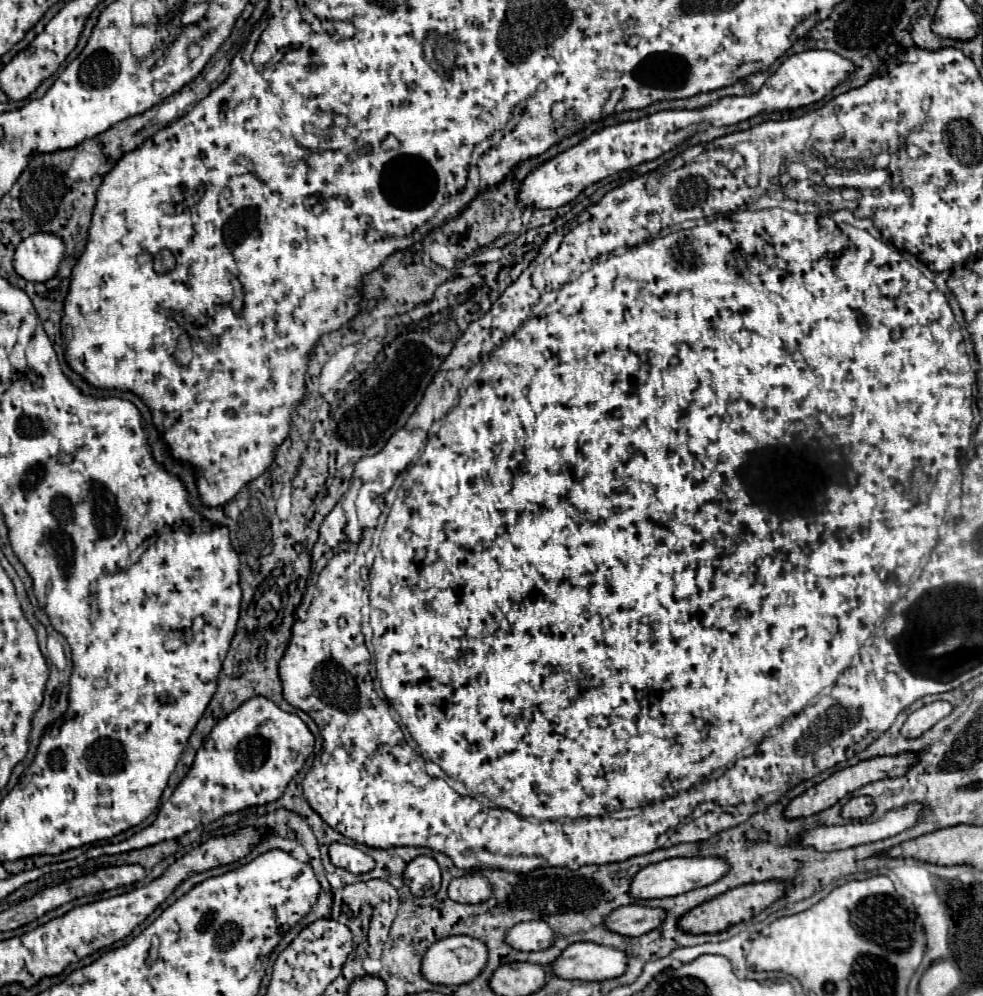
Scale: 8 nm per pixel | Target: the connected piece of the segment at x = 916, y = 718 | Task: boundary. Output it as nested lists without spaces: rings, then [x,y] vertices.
[[[931,702],[931,704],[927,704],[927,706],[909,714],[907,722],[901,728],[901,734],[907,736],[907,738],[917,738],[925,730],[929,730],[935,722],[949,716],[951,710],[953,710],[953,706],[949,702]]]

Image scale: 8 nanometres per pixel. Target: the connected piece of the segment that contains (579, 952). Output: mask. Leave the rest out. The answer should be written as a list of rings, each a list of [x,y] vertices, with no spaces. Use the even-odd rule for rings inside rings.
[[[575,942],[561,952],[551,968],[567,980],[609,980],[627,970],[627,960],[623,950],[595,942]]]

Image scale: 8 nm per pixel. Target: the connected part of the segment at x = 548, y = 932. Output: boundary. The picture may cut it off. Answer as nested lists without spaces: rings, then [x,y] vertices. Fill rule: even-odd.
[[[543,920],[521,922],[507,932],[507,944],[515,950],[531,952],[531,950],[547,950],[555,942],[557,934]]]

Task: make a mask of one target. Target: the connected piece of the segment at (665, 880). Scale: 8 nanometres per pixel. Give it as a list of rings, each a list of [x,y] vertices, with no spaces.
[[[691,856],[691,858],[667,858],[657,864],[649,864],[639,870],[639,874],[631,882],[631,894],[637,898],[667,898],[679,896],[683,892],[707,886],[717,882],[729,872],[729,864],[723,858],[715,856]]]

